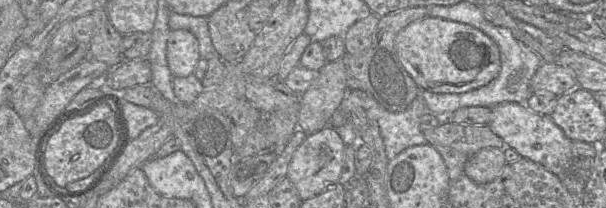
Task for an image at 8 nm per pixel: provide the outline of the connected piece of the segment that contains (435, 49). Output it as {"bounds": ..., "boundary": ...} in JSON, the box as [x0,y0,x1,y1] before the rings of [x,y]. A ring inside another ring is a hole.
{"bounds":[394,16,500,93],"boundary":[[[426,16],[404,27],[394,39],[398,59],[421,91],[464,93],[487,85],[500,72],[496,42],[468,24]]]}

